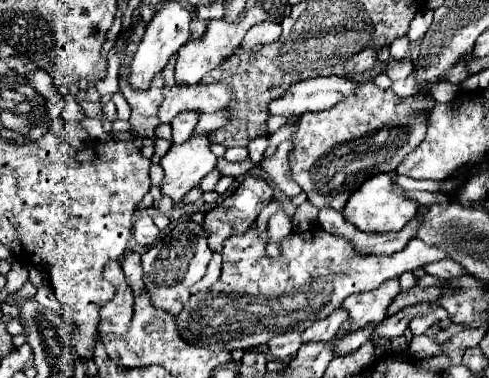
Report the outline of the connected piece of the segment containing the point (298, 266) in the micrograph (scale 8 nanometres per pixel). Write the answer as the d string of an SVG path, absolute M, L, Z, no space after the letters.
M256 225L244 235L224 241L220 279L210 289L194 293L176 317L176 329L184 341L190 337L200 347L224 351L226 347L246 349L268 343L274 335L286 331L302 333L312 323L326 319L348 295L372 291L372 287L378 287L386 279L446 257L442 249L428 247L416 237L398 253L366 255L352 241L332 235L322 227L292 231L280 241L278 259L270 259L266 243L266 233L258 235Z

